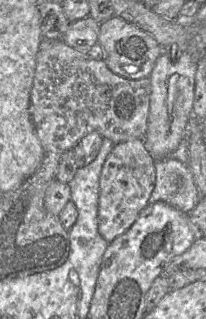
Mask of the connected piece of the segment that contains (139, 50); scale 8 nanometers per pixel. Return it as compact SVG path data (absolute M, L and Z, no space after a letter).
M112 16L100 24L98 44L105 52L104 62L109 70L130 80L149 78L156 60L163 51L163 48L149 33L117 16Z

